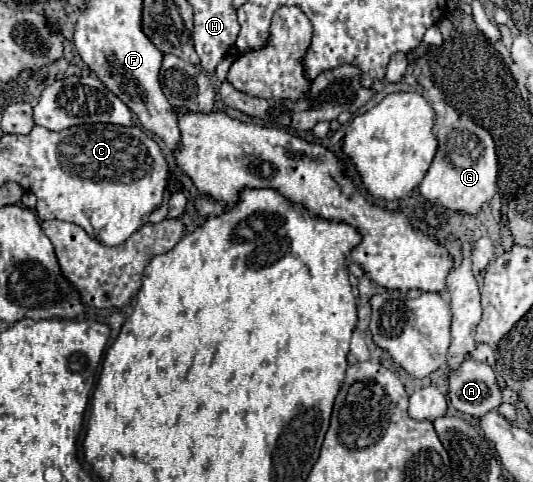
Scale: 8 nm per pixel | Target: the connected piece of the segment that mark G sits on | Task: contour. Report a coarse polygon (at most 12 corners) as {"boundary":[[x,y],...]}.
{"boundary":[[470,116],[438,128],[418,186],[478,214],[498,190],[492,134]]}

